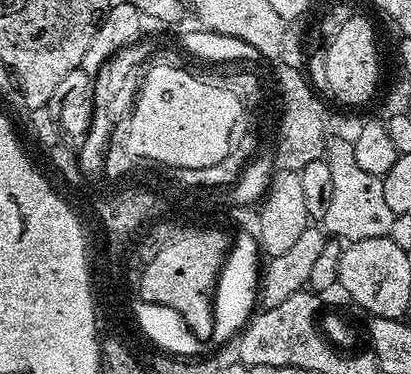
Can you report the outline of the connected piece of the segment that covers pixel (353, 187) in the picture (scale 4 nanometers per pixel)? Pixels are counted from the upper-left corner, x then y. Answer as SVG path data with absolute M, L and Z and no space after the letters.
M332 158L330 171L333 176L332 202L321 223L322 228L333 237L346 242L361 239L385 237L390 234L395 213L386 206L385 191L382 178L369 176L359 171L354 160Z

